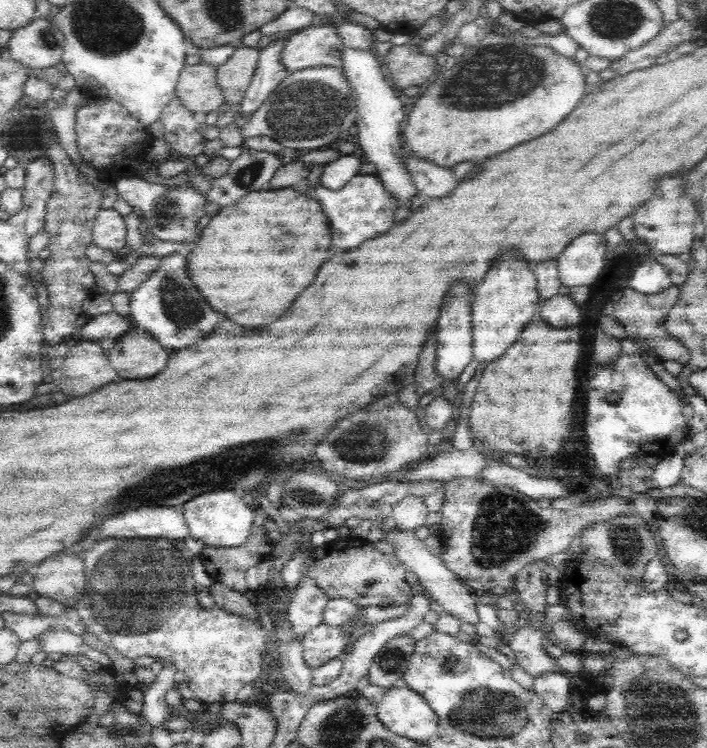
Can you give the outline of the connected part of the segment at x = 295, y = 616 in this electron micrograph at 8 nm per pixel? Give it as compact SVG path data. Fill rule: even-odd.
M306 568L306 573L300 577L293 590L288 610L292 629L300 640L310 629L321 624L321 612L328 599L312 575L308 575Z

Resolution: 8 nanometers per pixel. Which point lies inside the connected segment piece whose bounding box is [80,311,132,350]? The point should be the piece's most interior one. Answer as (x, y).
(104, 328)

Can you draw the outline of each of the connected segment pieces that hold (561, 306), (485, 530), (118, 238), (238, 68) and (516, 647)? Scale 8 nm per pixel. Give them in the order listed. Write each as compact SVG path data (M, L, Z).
M557 295L546 302L542 317L550 324L560 326L560 328L582 327L581 320L584 318L584 314L582 314L581 305L577 304L570 296Z
M480 477L454 478L443 487L443 502L439 509L440 533L443 552L440 556L446 567L467 586L477 593L484 593L488 588L502 586L512 591L514 575L534 559L546 559L548 556L564 552L570 541L594 524L610 522L622 516L636 515L634 501L622 497L607 497L591 500L577 508L567 510L554 507L541 508L537 500L526 496L511 486L488 483Z
M102 208L94 222L92 237L94 244L115 253L125 252L127 227L124 216L113 208Z
M242 44L222 66L217 67L216 77L224 100L229 105L239 104L250 88L259 60L260 50Z
M524 625L519 627L511 638L510 648L517 657L519 666L536 681L545 675L557 674L559 669L547 652L542 649L542 638L545 628L539 625Z

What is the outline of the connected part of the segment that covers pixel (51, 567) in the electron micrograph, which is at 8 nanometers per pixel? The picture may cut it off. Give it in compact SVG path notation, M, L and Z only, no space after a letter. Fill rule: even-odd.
M55 556L32 570L34 595L42 595L73 607L84 592L84 569L80 556Z

